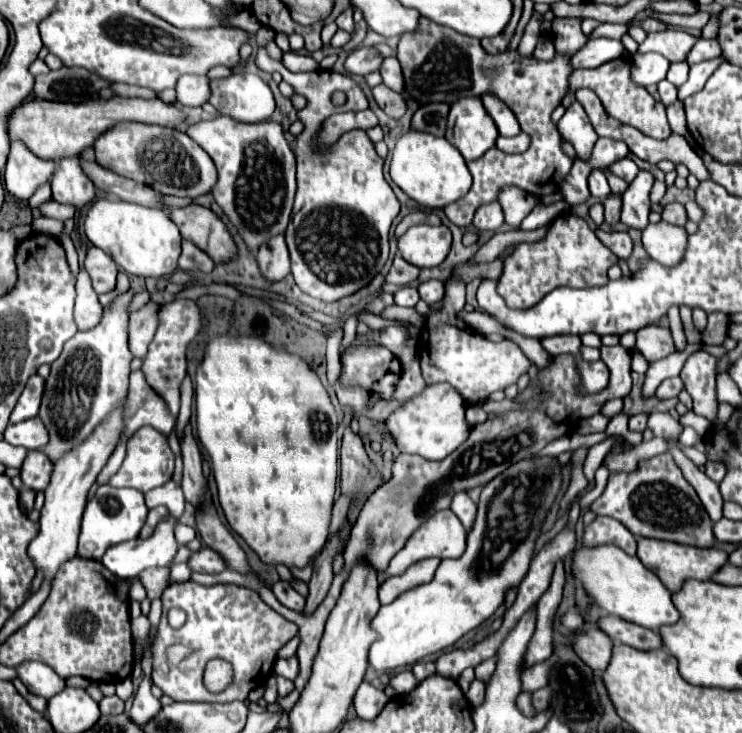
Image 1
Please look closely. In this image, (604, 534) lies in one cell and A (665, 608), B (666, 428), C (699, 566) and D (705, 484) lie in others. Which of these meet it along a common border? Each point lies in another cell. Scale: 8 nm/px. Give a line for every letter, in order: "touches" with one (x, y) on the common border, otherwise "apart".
A: touches (613, 545)
B: apart
C: touches (636, 545)
D: apart

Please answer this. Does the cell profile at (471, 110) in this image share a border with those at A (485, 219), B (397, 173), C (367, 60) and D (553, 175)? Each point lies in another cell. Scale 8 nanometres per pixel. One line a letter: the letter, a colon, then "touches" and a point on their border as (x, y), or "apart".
A: apart
B: touches (457, 149)
C: apart
D: touches (464, 97)

